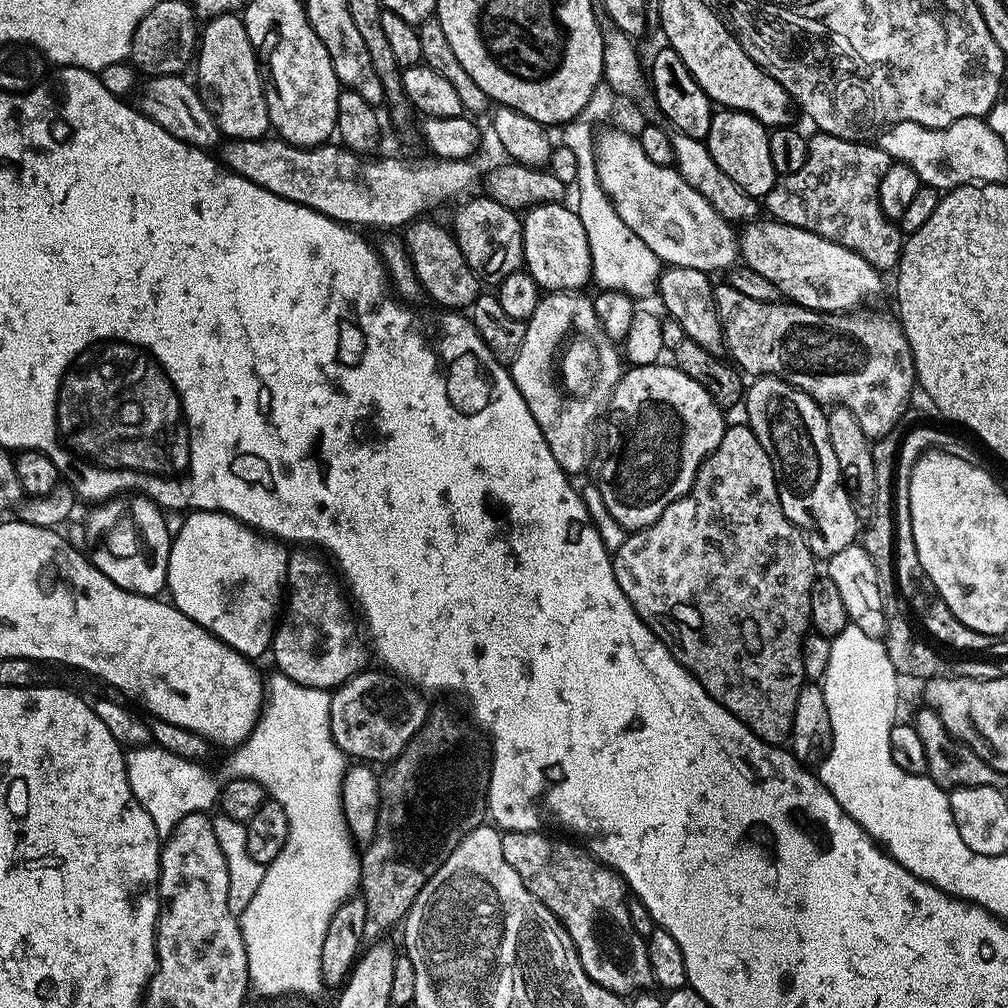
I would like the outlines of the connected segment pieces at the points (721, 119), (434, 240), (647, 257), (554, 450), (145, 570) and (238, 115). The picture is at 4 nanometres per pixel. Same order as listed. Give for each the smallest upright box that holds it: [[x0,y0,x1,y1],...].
[[707,110,777,198],[402,218,482,310],[562,82,662,302],[510,291,622,474],[86,494,173,596],[195,14,272,140]]

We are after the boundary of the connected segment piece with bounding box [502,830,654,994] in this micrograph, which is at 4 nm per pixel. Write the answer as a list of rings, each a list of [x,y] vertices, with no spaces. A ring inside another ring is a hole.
[[[504,832],[502,854],[506,857],[506,862],[510,862],[514,870],[518,870],[518,878],[522,878],[526,890],[530,890],[534,898],[541,900],[560,919],[564,929],[570,934],[578,958],[591,980],[617,994],[635,994],[651,989],[654,981],[648,957],[648,941],[638,934],[638,930],[634,930],[630,922],[629,893],[620,875],[612,871],[607,864],[600,863],[579,843],[567,844],[564,840],[543,836],[542,832]]]

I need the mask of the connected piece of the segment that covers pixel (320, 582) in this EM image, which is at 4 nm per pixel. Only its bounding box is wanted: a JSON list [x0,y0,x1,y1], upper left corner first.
[270,546,365,690]

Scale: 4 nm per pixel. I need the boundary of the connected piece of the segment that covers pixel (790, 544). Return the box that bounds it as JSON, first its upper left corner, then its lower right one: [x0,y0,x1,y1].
[612,425,818,746]

